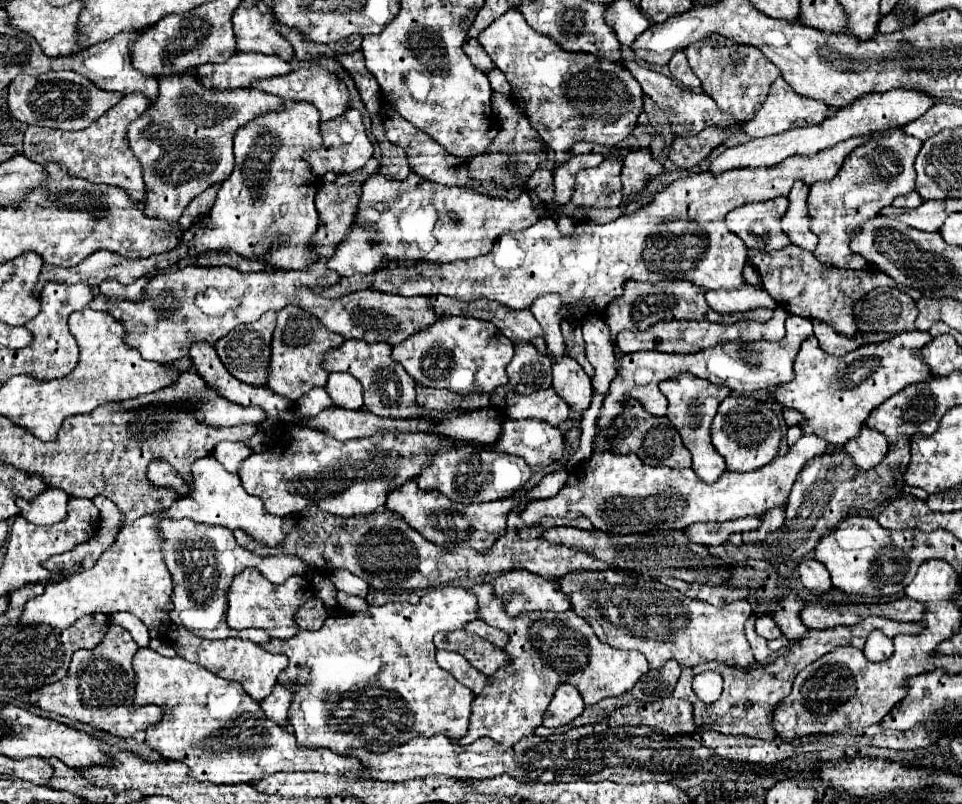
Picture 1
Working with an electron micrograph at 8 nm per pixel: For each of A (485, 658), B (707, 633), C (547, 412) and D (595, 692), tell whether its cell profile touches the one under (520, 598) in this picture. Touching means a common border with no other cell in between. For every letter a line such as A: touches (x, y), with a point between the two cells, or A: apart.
A: apart
B: touches (562, 592)
C: apart
D: touches (503, 603)

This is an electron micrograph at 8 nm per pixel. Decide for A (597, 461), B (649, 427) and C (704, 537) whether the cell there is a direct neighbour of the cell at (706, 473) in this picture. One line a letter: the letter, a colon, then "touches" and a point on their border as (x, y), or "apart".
A: touches (702, 479)
B: touches (681, 438)
C: apart

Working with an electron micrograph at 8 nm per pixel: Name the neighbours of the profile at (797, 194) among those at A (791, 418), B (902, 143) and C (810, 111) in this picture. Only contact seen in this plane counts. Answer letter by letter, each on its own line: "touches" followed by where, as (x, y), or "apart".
A: apart
B: touches (810, 220)
C: apart

